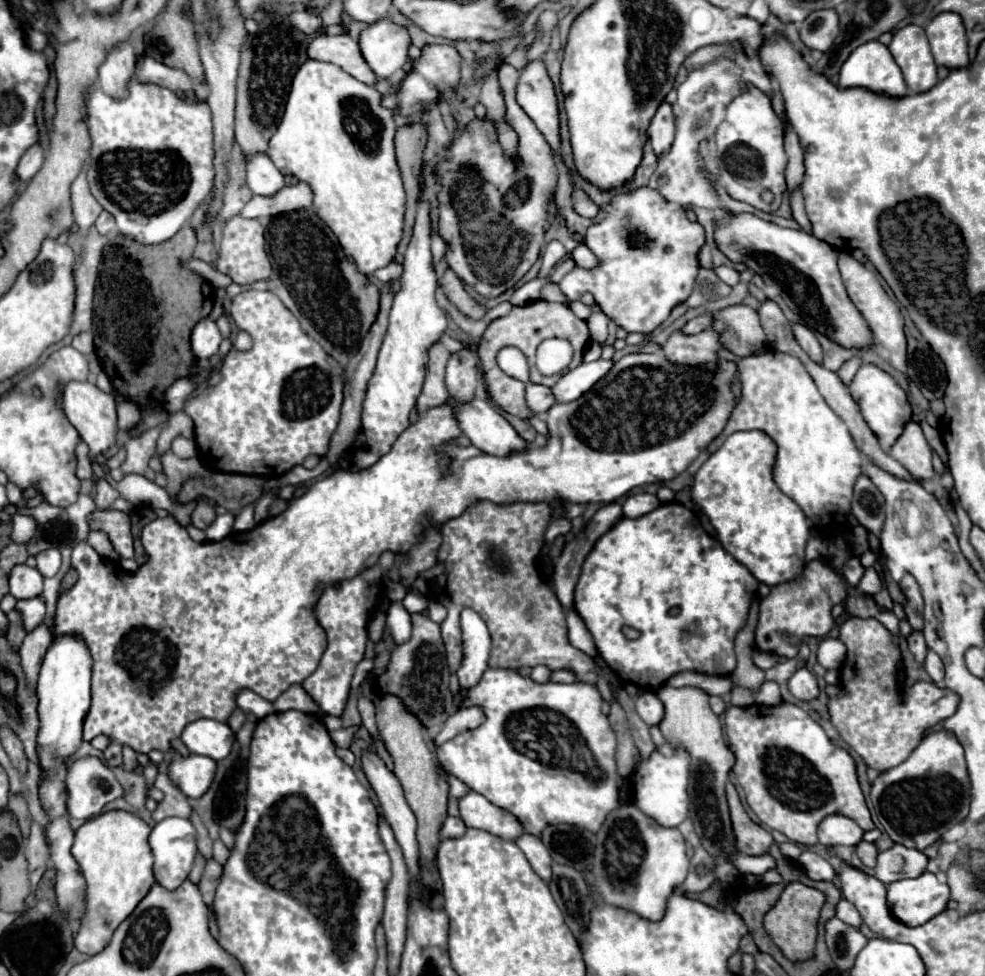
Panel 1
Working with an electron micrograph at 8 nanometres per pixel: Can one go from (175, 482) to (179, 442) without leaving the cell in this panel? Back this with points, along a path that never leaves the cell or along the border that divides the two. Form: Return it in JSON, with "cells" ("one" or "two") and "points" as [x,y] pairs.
{"cells":"two","points":[[171,451],[172,453],[174,453],[174,455],[176,455],[176,457],[179,457],[180,459],[191,459],[194,457],[198,457]]}

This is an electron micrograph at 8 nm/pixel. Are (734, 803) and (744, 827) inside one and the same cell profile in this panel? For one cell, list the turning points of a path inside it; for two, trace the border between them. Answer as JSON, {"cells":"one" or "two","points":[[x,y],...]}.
{"cells":"one","points":[[737,818]]}

